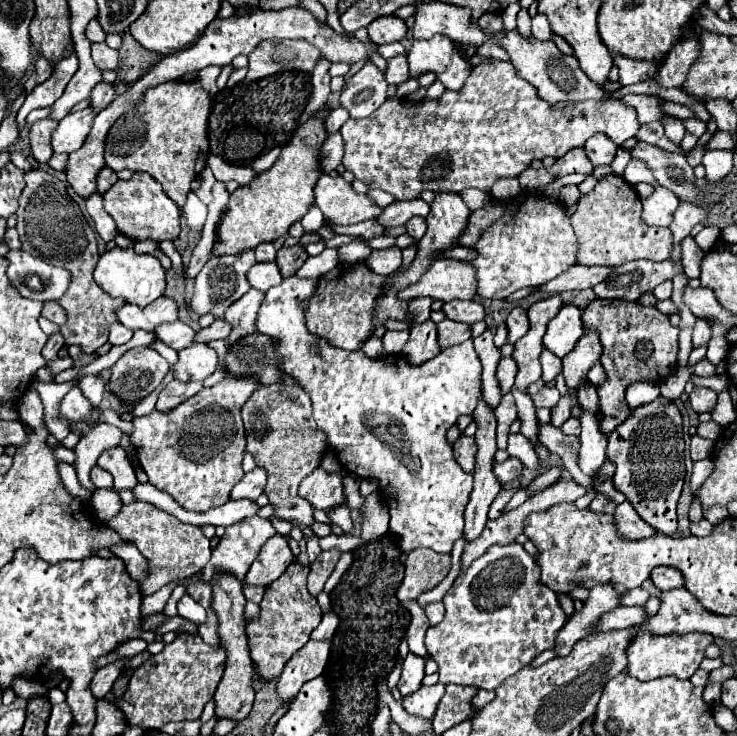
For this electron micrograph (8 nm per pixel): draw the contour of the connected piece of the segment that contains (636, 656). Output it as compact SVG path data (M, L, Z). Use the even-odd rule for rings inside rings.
M638 634L634 642L628 648L628 674L638 678L638 680L654 680L654 678L664 678L664 676L676 676L676 678L690 678L702 658L704 650L708 644L712 644L710 634L668 634L668 636L652 636L652 634Z

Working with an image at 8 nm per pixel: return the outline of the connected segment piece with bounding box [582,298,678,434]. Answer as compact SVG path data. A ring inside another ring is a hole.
M600 298L594 300L584 310L584 328L586 332L598 330L600 342L602 342L602 358L600 364L604 366L608 380L598 386L600 396L600 412L602 412L602 434L610 434L618 424L622 424L626 416L626 400L624 396L614 396L616 390L624 392L624 388L636 380L652 380L656 382L660 378L658 372L670 372L676 366L678 356L678 328L670 324L666 314L662 314L658 308L644 308L636 302L626 300L608 300L600 306Z

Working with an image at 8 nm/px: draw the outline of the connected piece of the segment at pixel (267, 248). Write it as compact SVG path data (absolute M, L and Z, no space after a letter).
M260 244L254 248L256 262L270 262L276 258L276 248L272 244Z

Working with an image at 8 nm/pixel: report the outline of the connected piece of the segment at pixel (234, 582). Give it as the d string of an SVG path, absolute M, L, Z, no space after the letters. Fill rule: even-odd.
M217 573L210 586L212 586L212 610L218 616L218 636L220 644L226 650L226 670L218 684L218 690L214 694L216 700L216 714L220 718L232 718L232 720L244 720L252 708L254 702L254 690L252 690L252 658L248 650L248 636L244 626L244 606L246 598L242 594L242 582L234 578L234 574Z

